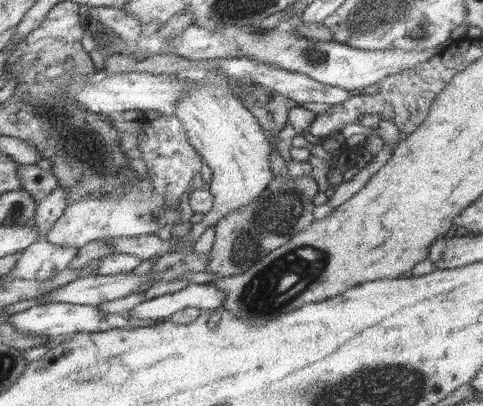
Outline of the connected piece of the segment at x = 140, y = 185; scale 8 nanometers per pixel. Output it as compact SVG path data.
M162 115L161 118L154 120L147 120L146 117L139 120L144 126L144 131L137 134L139 138L140 147L142 151L142 160L147 165L148 174L146 178L137 175L137 182L129 184L129 190L123 198L100 198L98 200L86 200L75 202L68 205L64 209L64 214L56 221L56 224L47 232L45 240L57 246L65 246L68 248L80 248L94 240L105 240L105 238L128 238L138 235L156 234L158 230L166 224L174 224L180 222L181 208L179 204L180 198L184 191L191 184L197 172L200 172L200 167L203 158L198 154L198 151L191 145L188 140L187 130L183 122L173 116Z

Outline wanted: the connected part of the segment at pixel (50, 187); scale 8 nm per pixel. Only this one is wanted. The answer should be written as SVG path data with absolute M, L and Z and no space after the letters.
M18 165L17 173L21 180L21 188L31 194L37 203L59 187L58 179L51 171L38 165Z

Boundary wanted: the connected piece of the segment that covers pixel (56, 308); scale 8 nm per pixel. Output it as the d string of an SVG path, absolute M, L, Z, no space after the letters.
M42 304L18 312L8 323L22 335L69 337L80 332L100 332L106 327L100 306Z

